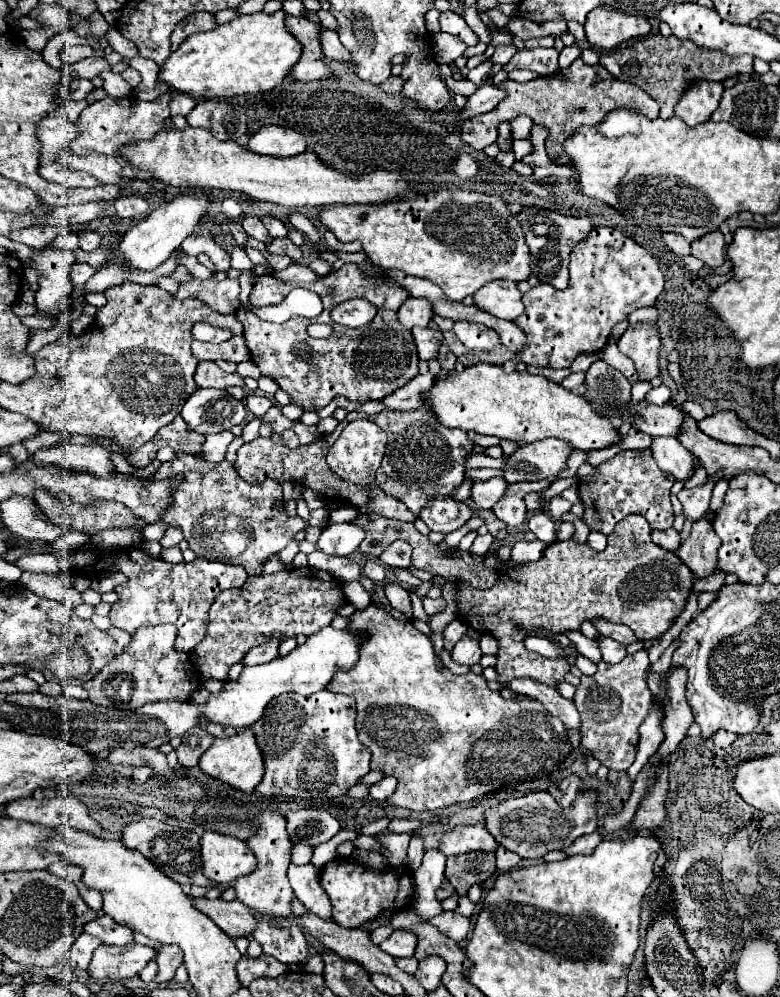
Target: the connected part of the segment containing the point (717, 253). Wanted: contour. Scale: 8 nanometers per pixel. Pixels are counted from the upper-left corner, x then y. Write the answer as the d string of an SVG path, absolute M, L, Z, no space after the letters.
M715 230L691 242L691 256L703 260L709 268L717 268L723 264L723 246L723 234L721 230Z

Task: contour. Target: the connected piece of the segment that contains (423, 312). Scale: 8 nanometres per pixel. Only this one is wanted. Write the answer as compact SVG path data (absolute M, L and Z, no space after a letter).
M407 298L403 302L403 306L397 312L397 320L405 326L405 328L413 328L413 326L427 326L433 318L431 312L431 304L427 304L427 300L415 300L415 298Z

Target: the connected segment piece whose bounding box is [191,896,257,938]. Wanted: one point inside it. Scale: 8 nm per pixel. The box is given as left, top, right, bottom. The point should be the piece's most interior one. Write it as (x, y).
(234, 919)

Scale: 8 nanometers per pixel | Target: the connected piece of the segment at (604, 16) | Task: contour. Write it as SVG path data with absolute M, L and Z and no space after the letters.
M595 8L595 12L587 14L585 34L593 48L613 50L621 42L631 40L635 36L647 36L651 32L651 24L647 18L631 16L625 12L611 12L609 8Z

